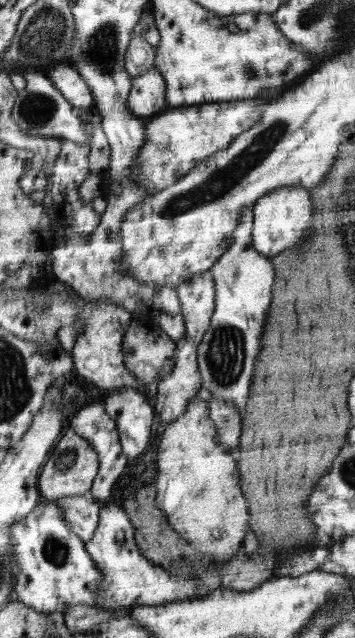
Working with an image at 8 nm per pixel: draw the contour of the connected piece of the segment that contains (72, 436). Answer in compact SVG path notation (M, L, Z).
M70 426L61 440L57 442L57 446L53 447L49 460L45 462L44 472L40 474L41 494L51 501L63 497L84 495L92 489L93 481L96 480L99 470L100 457L96 453L96 449L88 439L81 438L81 435L78 435Z

